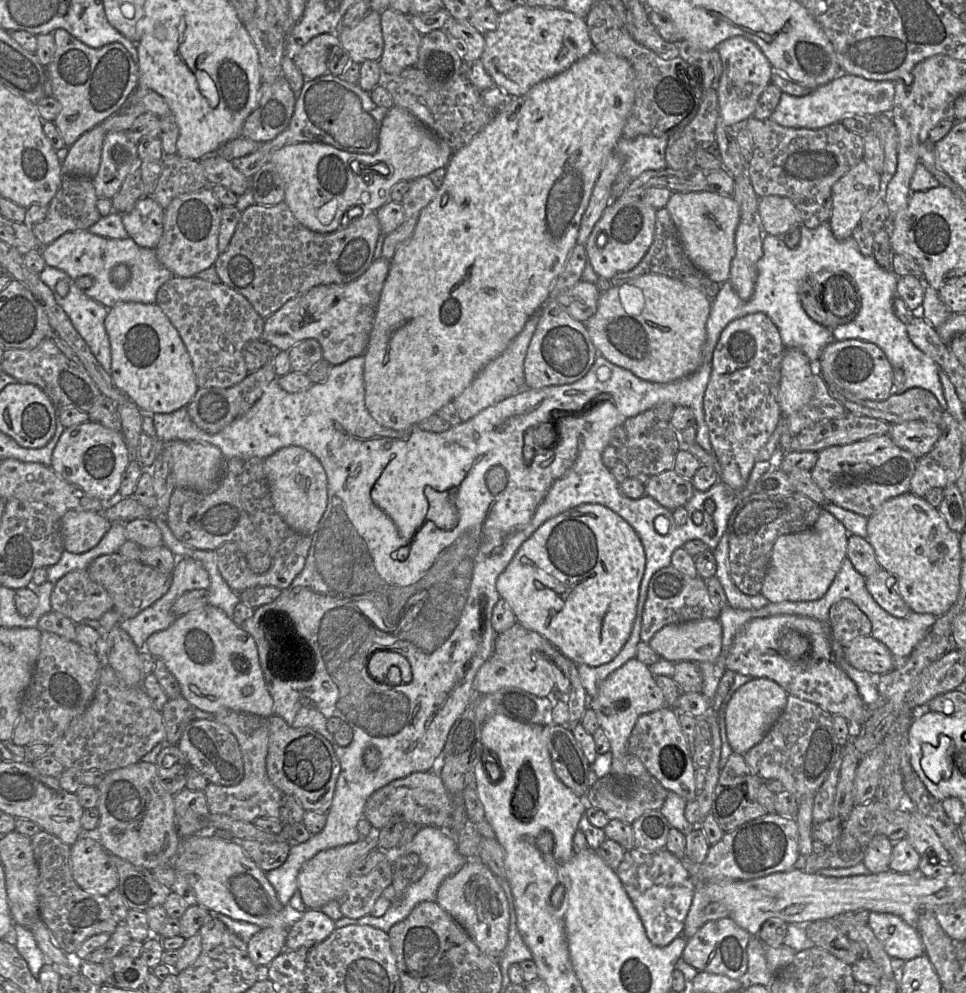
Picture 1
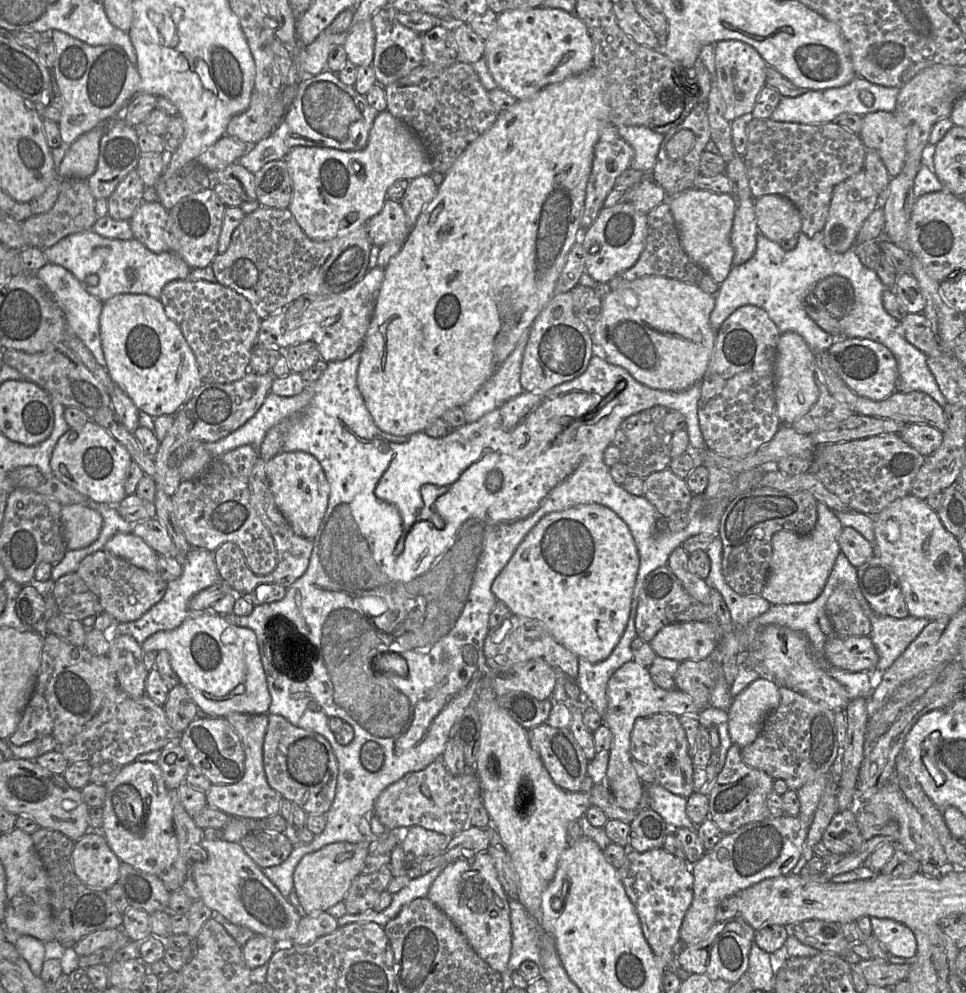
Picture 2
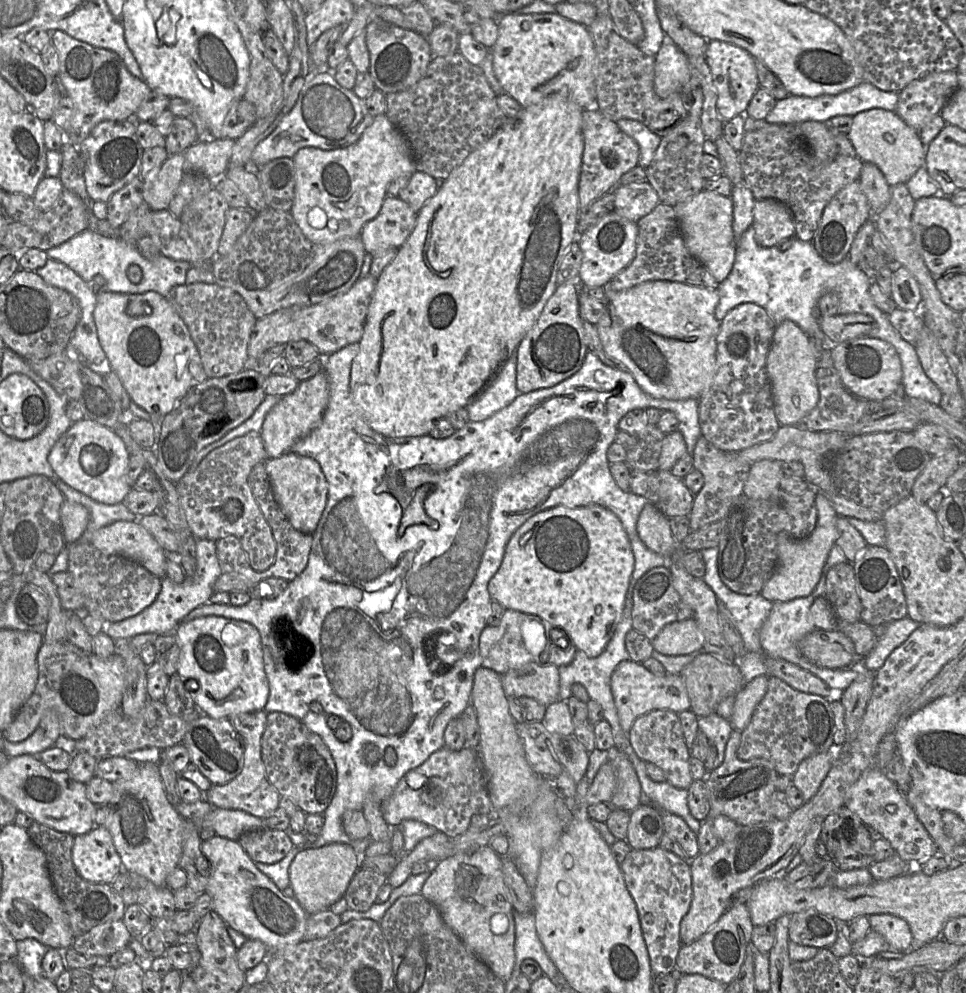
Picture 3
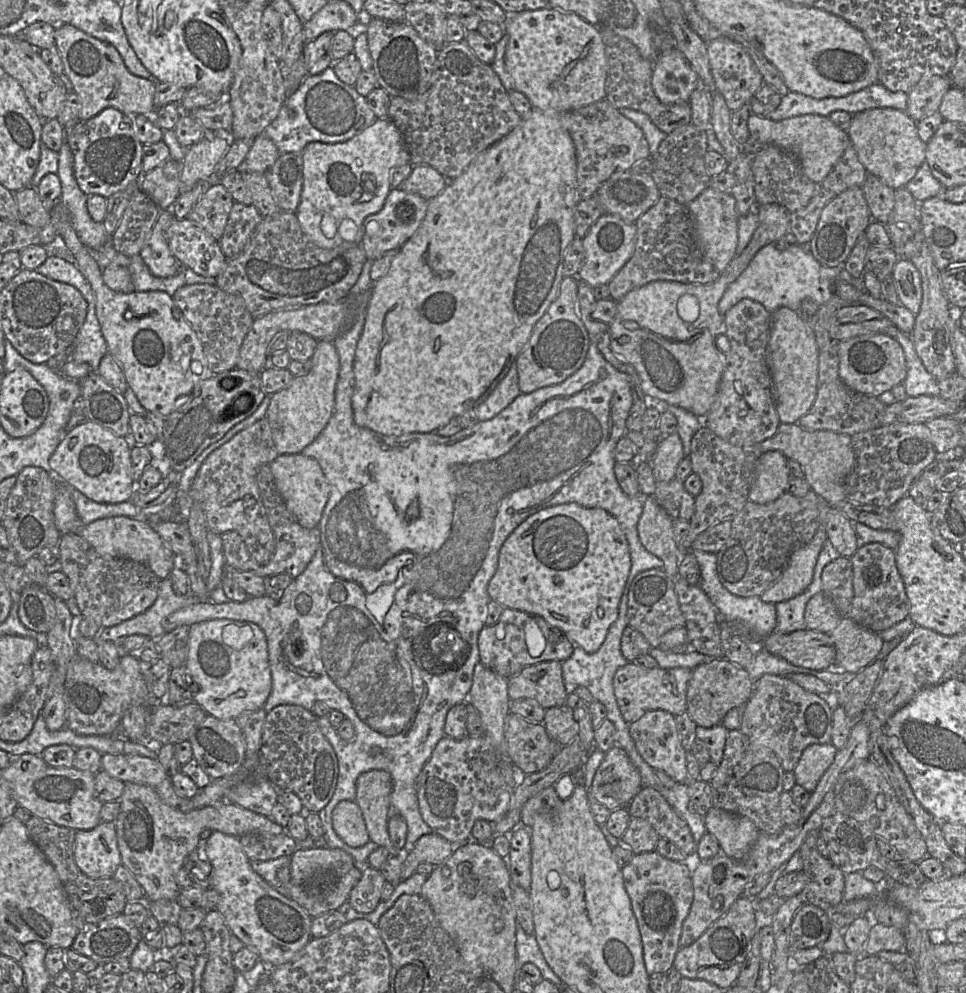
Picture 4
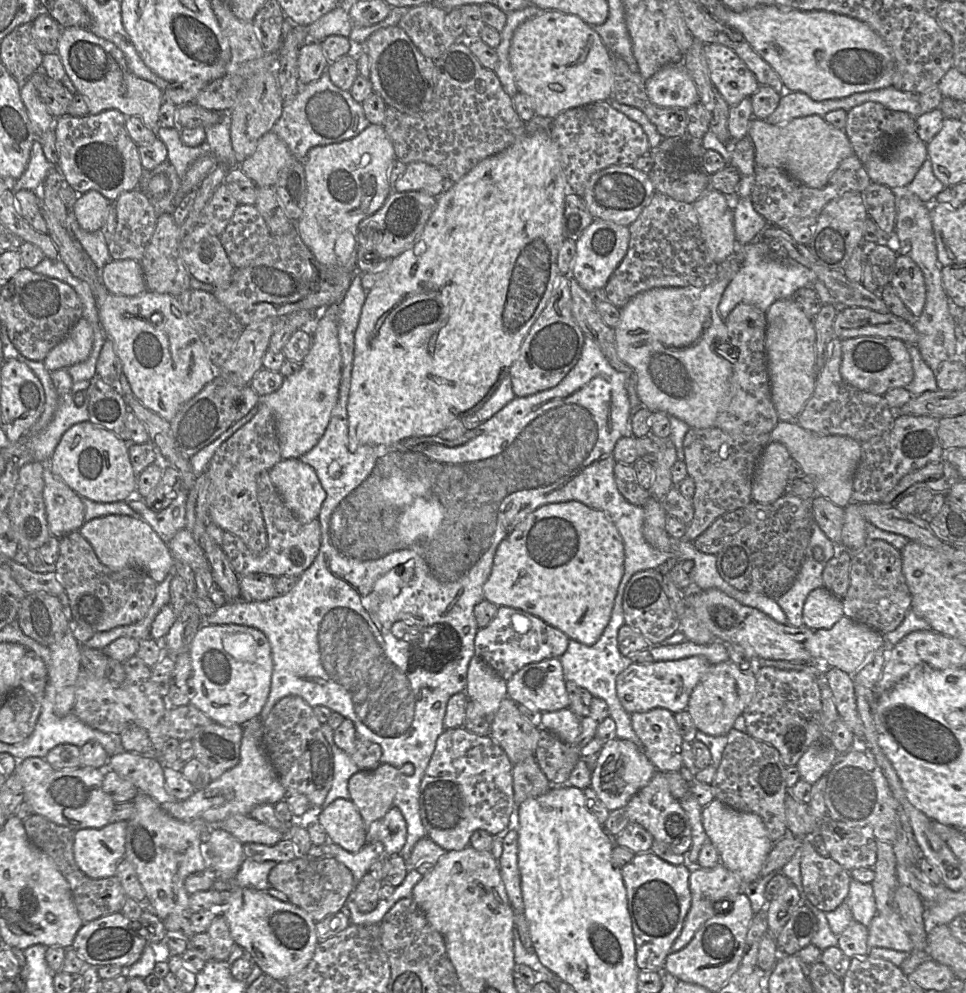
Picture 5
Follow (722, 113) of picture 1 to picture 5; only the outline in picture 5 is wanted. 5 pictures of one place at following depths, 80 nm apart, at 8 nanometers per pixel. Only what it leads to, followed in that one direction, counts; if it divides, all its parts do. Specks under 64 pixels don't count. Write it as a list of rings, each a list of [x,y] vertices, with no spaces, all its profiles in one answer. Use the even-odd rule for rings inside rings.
[[[709,43],[704,51],[711,81],[730,107],[759,89],[753,72],[732,49]]]

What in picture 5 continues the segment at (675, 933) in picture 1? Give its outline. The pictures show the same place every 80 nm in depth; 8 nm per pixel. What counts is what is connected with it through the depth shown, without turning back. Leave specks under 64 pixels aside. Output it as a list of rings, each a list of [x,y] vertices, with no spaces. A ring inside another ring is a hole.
[[[648,851],[634,855],[632,861],[621,868],[621,874],[632,921],[637,967],[657,972],[664,968],[691,906],[690,869],[685,864],[670,864]]]

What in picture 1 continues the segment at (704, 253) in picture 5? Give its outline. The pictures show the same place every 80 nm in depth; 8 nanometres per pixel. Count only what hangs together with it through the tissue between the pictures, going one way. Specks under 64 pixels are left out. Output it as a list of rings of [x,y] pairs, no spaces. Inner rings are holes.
[[[665,207],[656,210],[653,241],[642,260],[633,269],[621,272],[615,277],[611,278],[611,285],[613,283],[619,282],[621,279],[631,279],[644,274],[661,274],[678,279],[688,285],[699,289],[711,300],[716,297],[721,286],[721,284],[709,279],[687,257],[681,246],[676,227],[672,221],[670,213]]]

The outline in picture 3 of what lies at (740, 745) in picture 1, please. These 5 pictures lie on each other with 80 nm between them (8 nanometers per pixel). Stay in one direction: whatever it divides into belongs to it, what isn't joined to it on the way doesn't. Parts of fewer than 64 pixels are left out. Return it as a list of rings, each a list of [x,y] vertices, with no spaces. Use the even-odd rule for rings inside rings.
[[[758,676],[746,683],[734,696],[733,712],[730,724],[733,729],[742,732],[749,724],[756,706],[767,691],[769,676]]]

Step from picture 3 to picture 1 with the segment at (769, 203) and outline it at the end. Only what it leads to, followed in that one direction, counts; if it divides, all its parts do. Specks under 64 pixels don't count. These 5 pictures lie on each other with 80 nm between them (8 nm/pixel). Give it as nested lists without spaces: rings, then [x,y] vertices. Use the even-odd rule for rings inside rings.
[[[785,196],[760,197],[757,216],[764,235],[781,237],[793,226],[803,225],[799,210]]]

